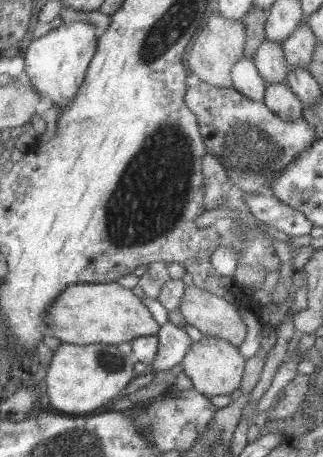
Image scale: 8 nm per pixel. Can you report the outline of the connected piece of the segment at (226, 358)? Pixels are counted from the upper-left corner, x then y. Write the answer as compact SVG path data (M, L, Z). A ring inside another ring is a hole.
M205 335L200 341L192 341L188 353L181 361L184 373L190 377L193 389L208 397L231 395L237 391L242 382L242 373L247 359L240 354L236 345L222 337Z

